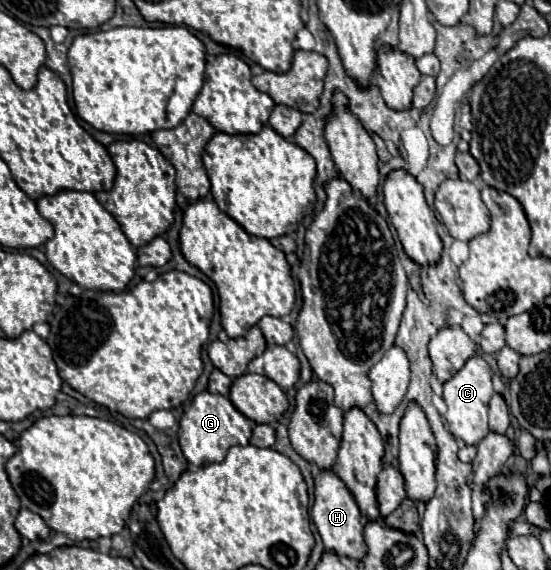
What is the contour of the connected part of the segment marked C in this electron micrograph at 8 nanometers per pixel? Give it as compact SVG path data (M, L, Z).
M472 356L462 370L458 370L450 380L444 382L444 402L448 406L444 418L448 422L450 432L458 438L464 440L466 444L478 444L482 436L488 432L488 402L494 396L492 388L492 370L488 362L482 356Z

